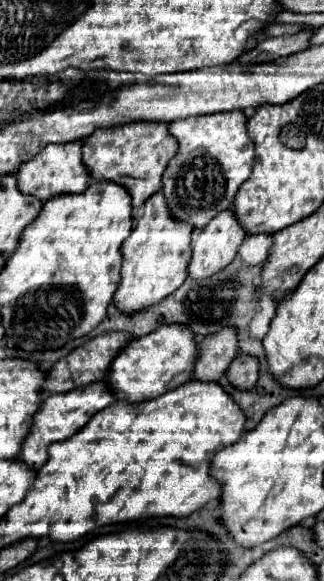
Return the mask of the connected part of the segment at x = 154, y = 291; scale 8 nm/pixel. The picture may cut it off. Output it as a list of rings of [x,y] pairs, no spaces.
[[[156,192],[148,198],[142,218],[138,218],[136,228],[122,246],[122,280],[114,294],[114,304],[122,312],[132,314],[136,310],[158,304],[162,298],[184,284],[184,280],[188,278],[188,262],[192,260],[192,230],[194,226],[186,226],[186,222],[176,222],[176,218],[170,216],[162,192]]]

